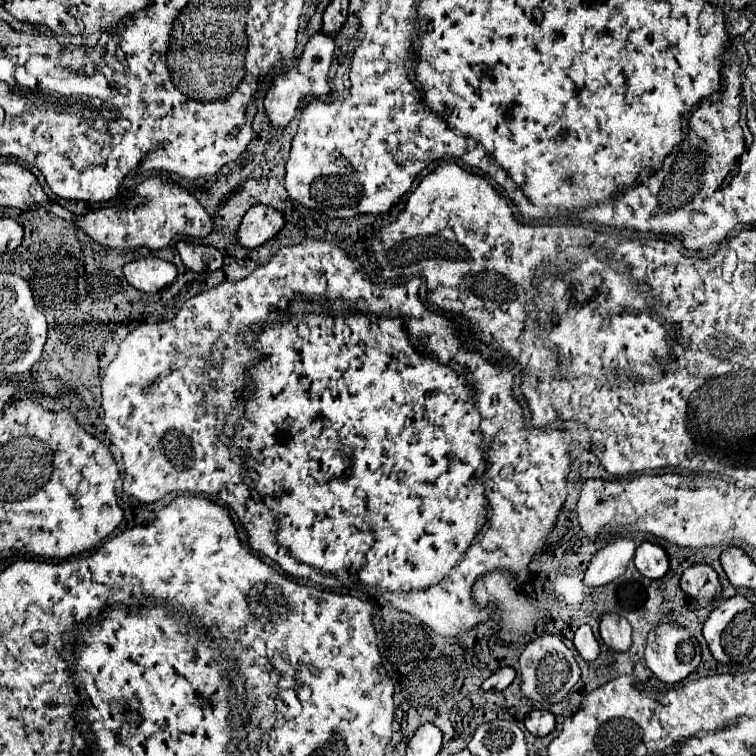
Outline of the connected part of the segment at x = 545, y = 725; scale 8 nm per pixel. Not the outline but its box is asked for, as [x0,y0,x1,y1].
[525,710,555,736]

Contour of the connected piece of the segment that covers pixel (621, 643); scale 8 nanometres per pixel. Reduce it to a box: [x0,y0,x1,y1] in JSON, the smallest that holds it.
[601,614,631,652]

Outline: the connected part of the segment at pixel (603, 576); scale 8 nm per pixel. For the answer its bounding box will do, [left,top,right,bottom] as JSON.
[583,538,637,588]

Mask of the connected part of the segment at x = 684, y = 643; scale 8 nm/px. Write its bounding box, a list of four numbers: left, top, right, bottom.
[645,624,701,684]

